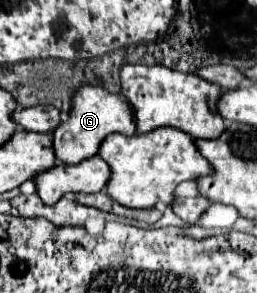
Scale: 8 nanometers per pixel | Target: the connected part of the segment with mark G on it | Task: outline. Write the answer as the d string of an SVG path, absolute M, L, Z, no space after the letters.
M83 84L71 96L69 120L61 122L53 130L55 158L61 160L63 164L79 164L81 160L95 156L103 138L113 132L119 132L125 136L135 134L135 118L131 114L131 104L127 102L127 98L123 98L123 94L111 94L101 86Z

